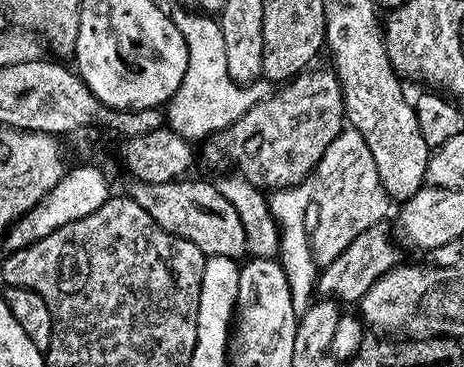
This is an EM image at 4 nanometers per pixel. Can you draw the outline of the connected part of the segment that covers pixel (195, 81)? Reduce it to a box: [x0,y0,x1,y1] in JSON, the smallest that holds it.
[168,16,267,144]

